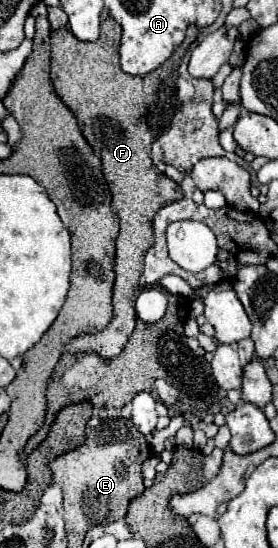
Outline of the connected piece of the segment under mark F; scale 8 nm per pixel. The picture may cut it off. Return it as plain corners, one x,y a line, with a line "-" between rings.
108,17
102,23
98,41
78,41
66,27
52,31
50,37
50,79
58,97
76,115
82,135
100,157
102,173
112,193
112,207
120,217
120,235
116,239
114,265
113,317
110,325
100,333
78,335
66,345
68,353
98,353
106,359
116,357
134,331
134,291
142,275
144,255
154,241
152,219
160,207
184,197
176,181
168,179
166,175
162,179
162,173
150,159
150,147
156,127
172,123
172,117
176,111
180,111
180,101
176,95
178,67
184,53
197,38
198,29
190,25
184,43
172,53
172,57
144,77
132,77
120,69
118,52
121,35
120,23

